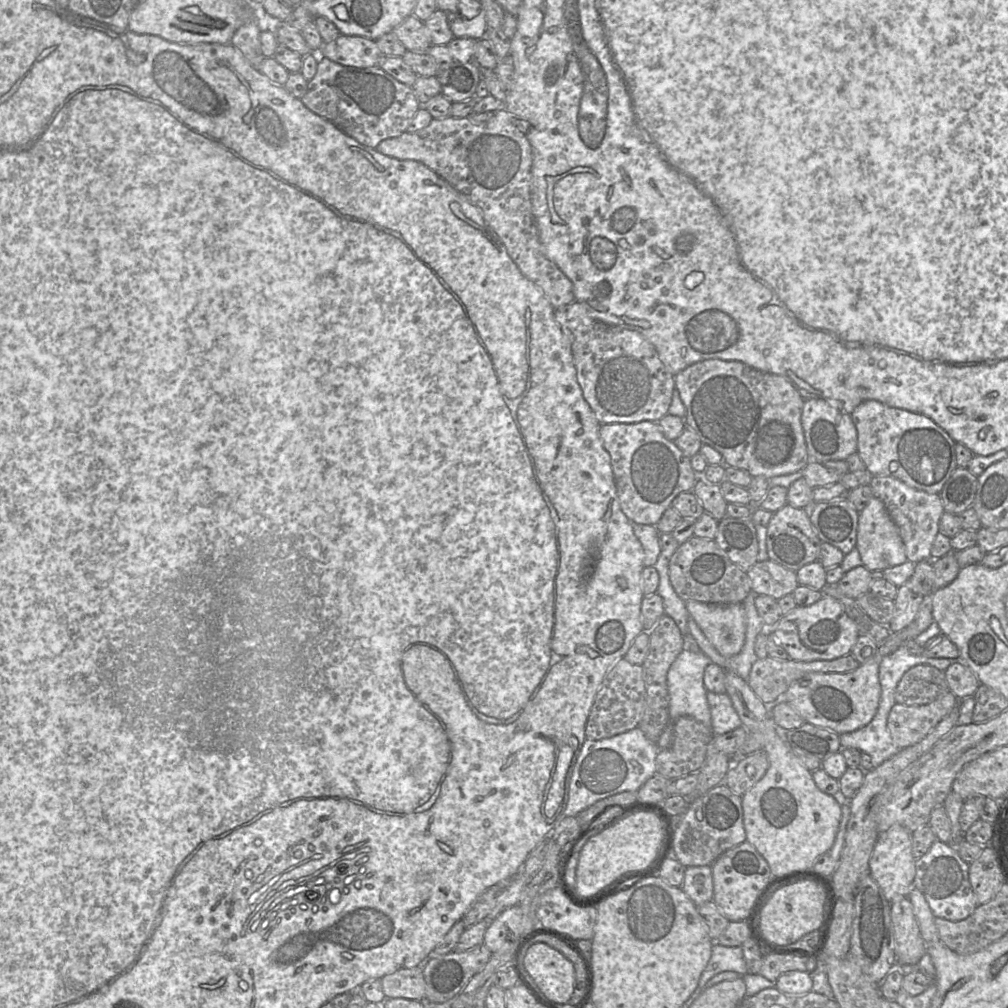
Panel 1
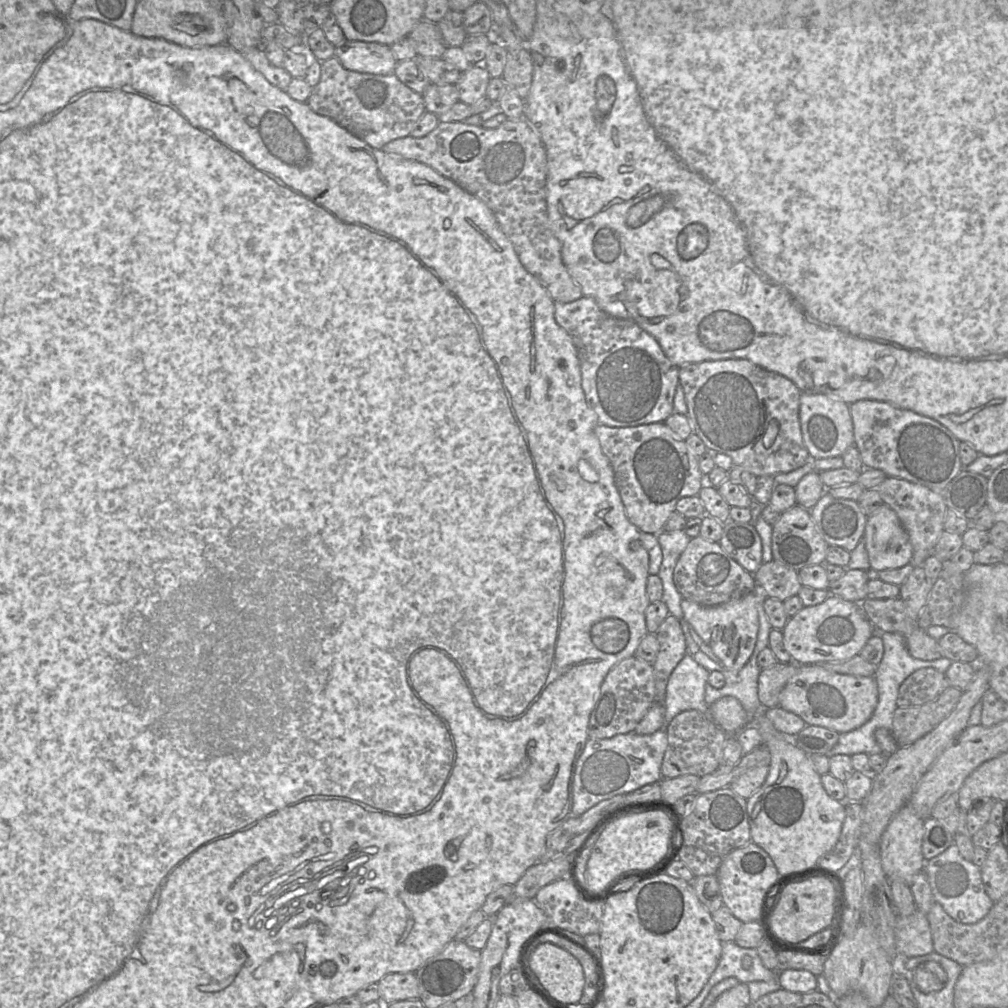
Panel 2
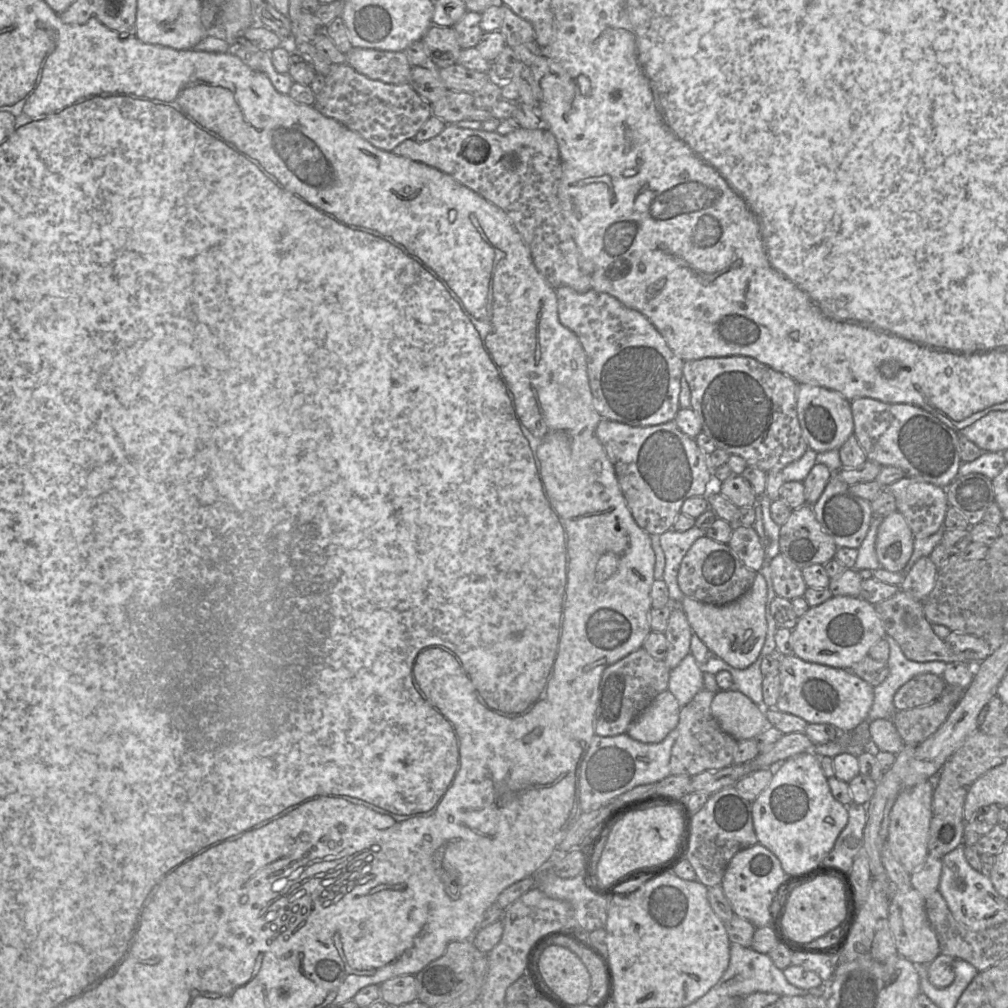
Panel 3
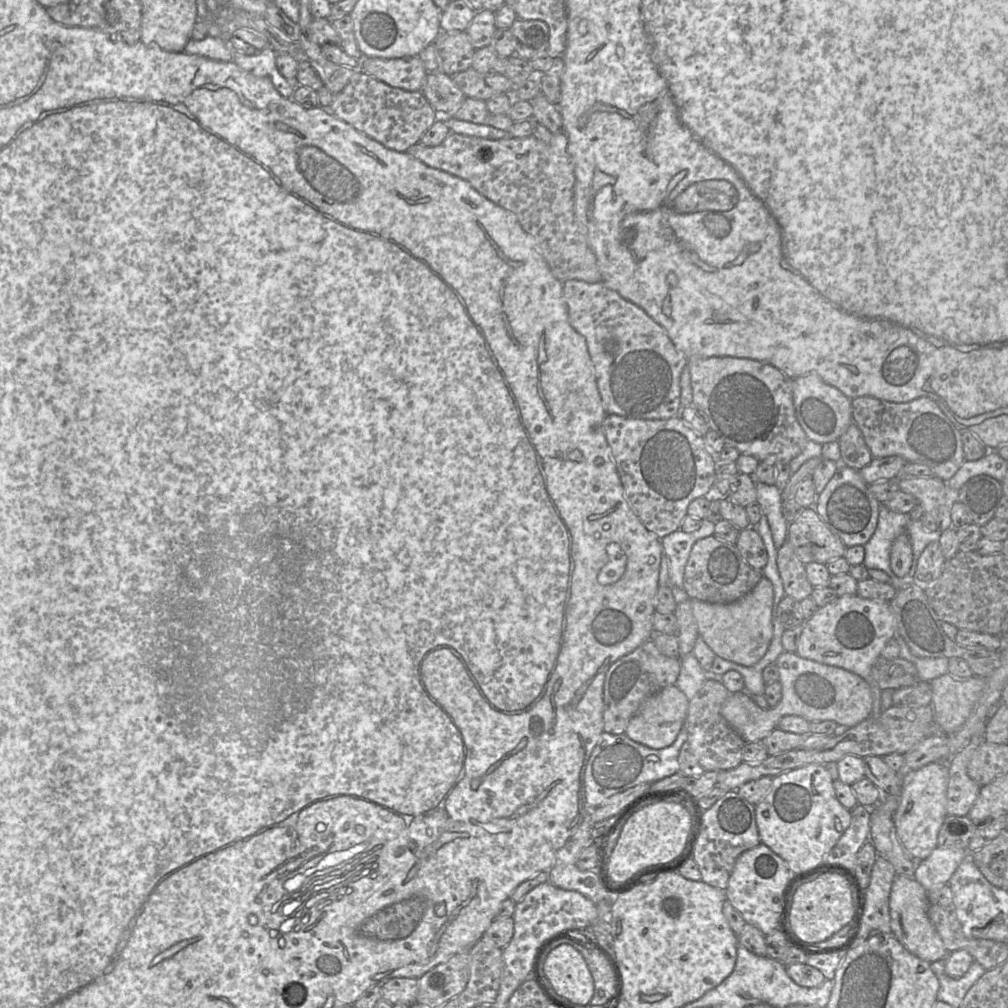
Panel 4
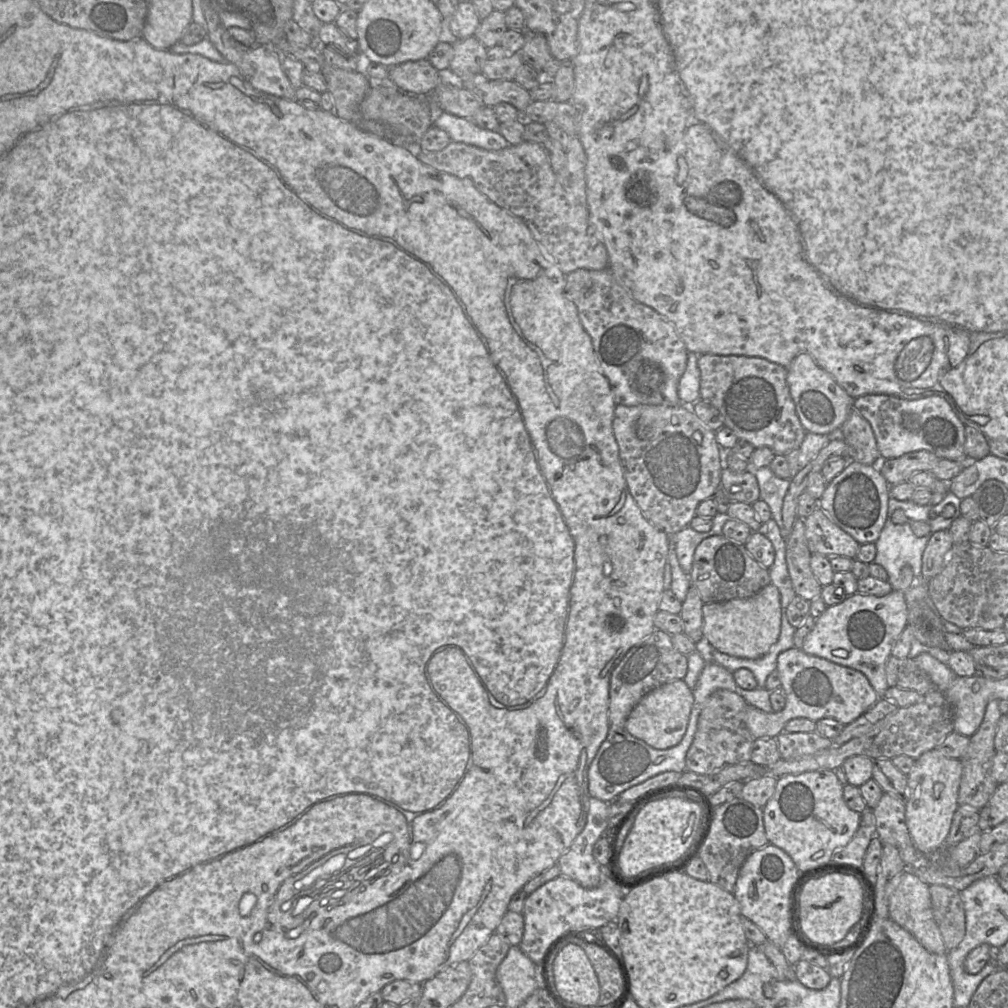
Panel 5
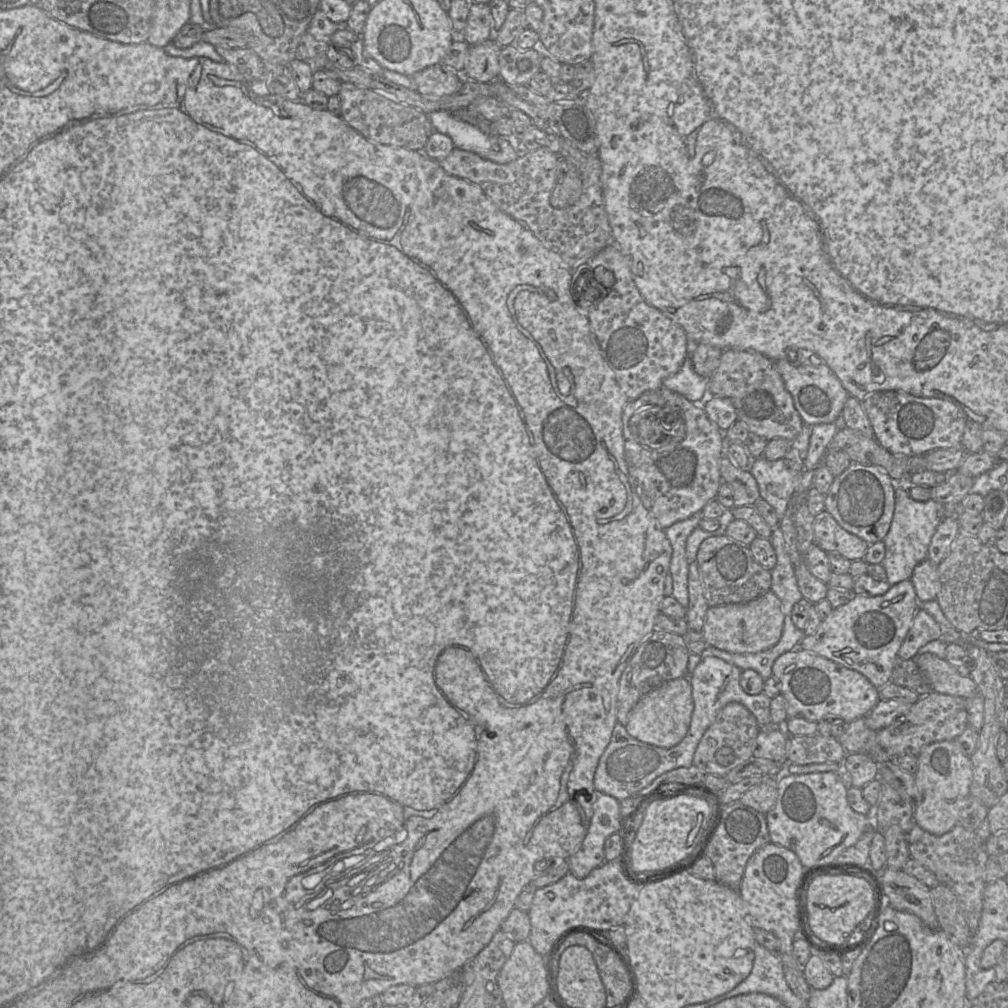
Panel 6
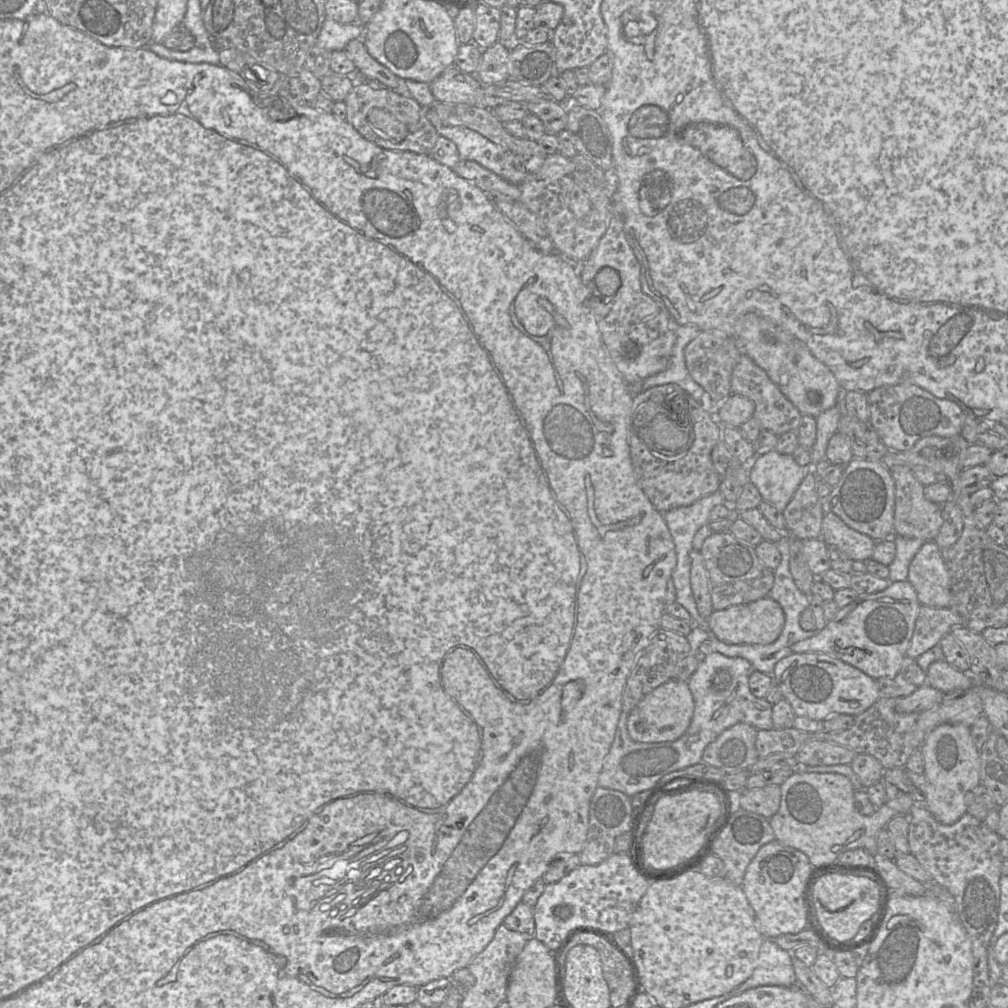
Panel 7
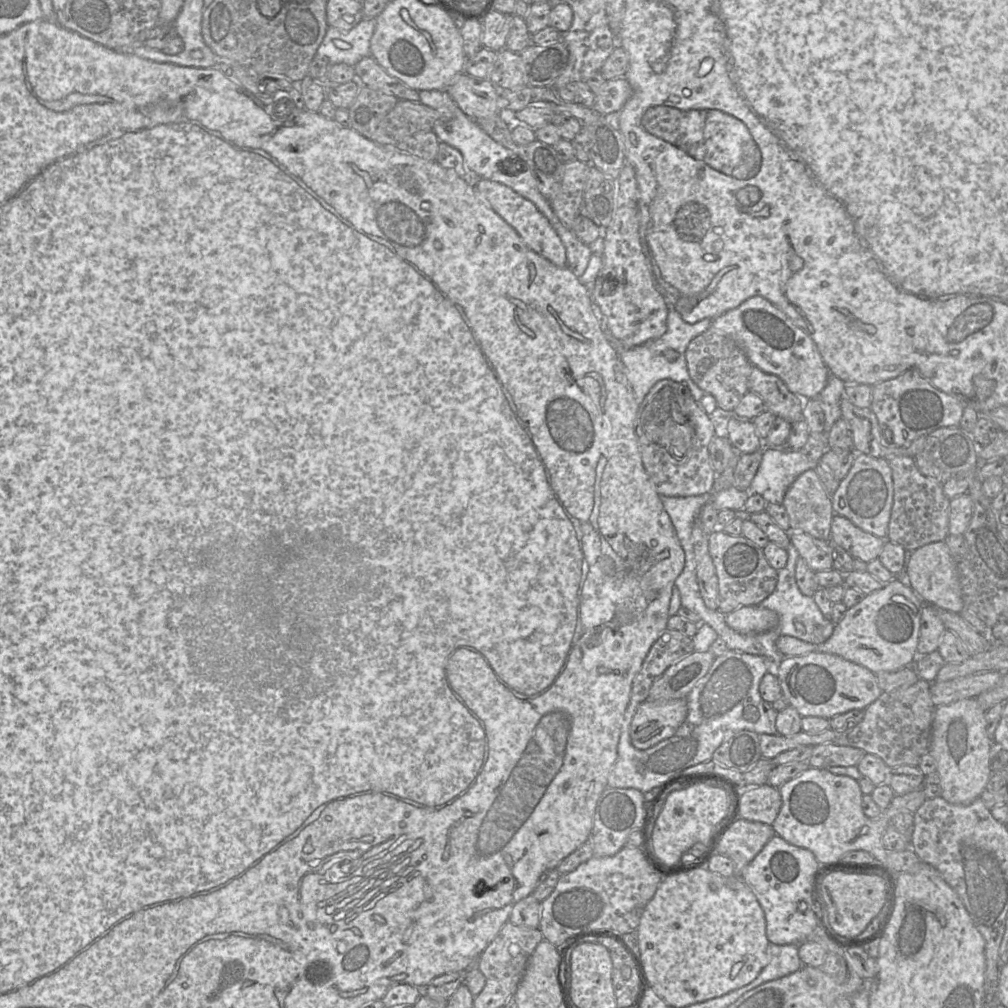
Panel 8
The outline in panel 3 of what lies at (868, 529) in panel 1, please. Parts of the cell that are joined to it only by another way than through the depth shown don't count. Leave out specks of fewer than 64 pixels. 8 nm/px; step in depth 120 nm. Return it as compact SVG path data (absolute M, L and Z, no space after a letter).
M894 511L883 517L875 541L880 568L903 573L913 549L914 536L904 516Z

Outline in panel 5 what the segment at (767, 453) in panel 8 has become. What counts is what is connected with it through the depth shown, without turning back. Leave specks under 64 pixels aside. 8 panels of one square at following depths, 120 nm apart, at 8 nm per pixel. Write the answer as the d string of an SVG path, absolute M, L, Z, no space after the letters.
M768 466L755 470L754 473L760 489L760 499L768 504L772 518L781 528L783 499L790 485L790 479L777 477Z

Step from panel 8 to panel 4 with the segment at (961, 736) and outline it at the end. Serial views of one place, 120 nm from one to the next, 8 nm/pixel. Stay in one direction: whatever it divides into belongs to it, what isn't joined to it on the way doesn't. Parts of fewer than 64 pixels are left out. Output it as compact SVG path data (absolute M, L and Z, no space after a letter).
M947 762L929 763L902 779L899 806L893 820L898 839L916 861L926 859L937 847L938 833L948 815L946 810L948 779Z

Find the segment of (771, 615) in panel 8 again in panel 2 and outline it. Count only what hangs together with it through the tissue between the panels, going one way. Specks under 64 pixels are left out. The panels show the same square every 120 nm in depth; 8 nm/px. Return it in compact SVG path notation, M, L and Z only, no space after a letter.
M753 592L717 606L703 606L682 598L684 619L731 672L738 672L751 657L759 630L756 596Z

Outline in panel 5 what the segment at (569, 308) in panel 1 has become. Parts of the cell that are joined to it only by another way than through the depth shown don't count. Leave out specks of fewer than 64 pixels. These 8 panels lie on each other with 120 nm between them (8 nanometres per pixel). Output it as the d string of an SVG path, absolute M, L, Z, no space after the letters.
M609 268L570 272L566 276L565 293L577 307L616 405L678 406L681 403L678 383L686 368L688 350L670 321L637 301Z

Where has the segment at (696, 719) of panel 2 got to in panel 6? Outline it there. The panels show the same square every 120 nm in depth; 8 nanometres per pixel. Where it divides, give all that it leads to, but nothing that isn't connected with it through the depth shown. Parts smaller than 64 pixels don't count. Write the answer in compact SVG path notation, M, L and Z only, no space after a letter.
M730 702L717 714L715 721L703 734L693 757L693 764L705 774L726 776L735 767L753 757L760 726L755 716L742 704Z

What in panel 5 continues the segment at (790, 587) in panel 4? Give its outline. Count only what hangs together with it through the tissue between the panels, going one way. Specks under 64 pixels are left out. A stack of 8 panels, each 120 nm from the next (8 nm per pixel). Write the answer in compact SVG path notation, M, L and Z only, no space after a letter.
M798 518L786 539L786 563L796 595L808 601L819 597L823 587L812 572L811 556L804 518Z

